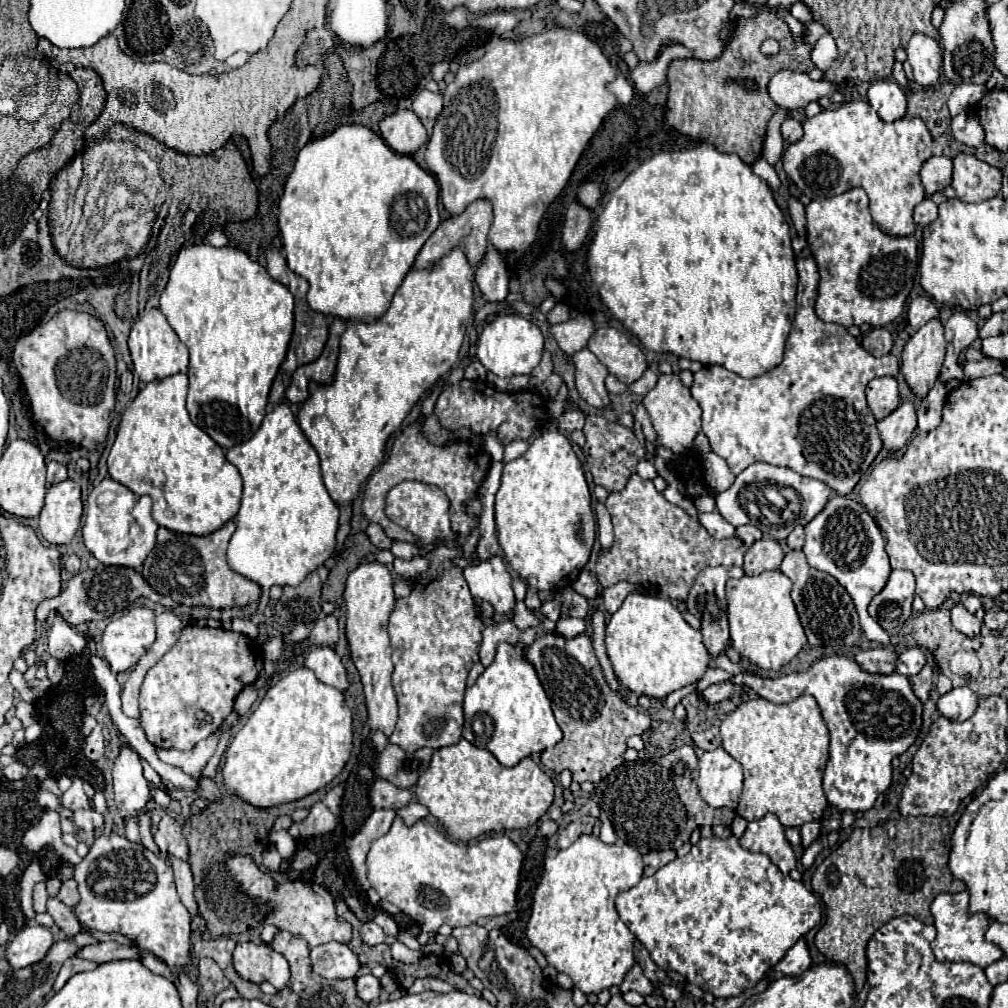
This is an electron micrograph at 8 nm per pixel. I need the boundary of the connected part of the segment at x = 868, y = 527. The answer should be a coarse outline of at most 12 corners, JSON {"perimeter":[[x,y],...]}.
{"perimeter":[[833,497],[805,525],[803,553],[851,595],[861,629],[889,645],[867,613],[891,567],[875,519]]}

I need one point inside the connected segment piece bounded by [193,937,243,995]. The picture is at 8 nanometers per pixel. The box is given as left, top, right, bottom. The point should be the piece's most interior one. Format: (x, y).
(220, 949)

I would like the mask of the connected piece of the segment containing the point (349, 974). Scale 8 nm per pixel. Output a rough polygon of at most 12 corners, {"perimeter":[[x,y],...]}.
{"perimeter":[[345,943],[311,949],[313,971],[353,979],[359,957]]}

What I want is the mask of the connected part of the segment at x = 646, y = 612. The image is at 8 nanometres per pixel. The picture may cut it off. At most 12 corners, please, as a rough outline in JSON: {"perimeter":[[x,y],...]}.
{"perimeter":[[629,593],[605,647],[621,685],[663,699],[697,683],[703,637],[665,599]]}

